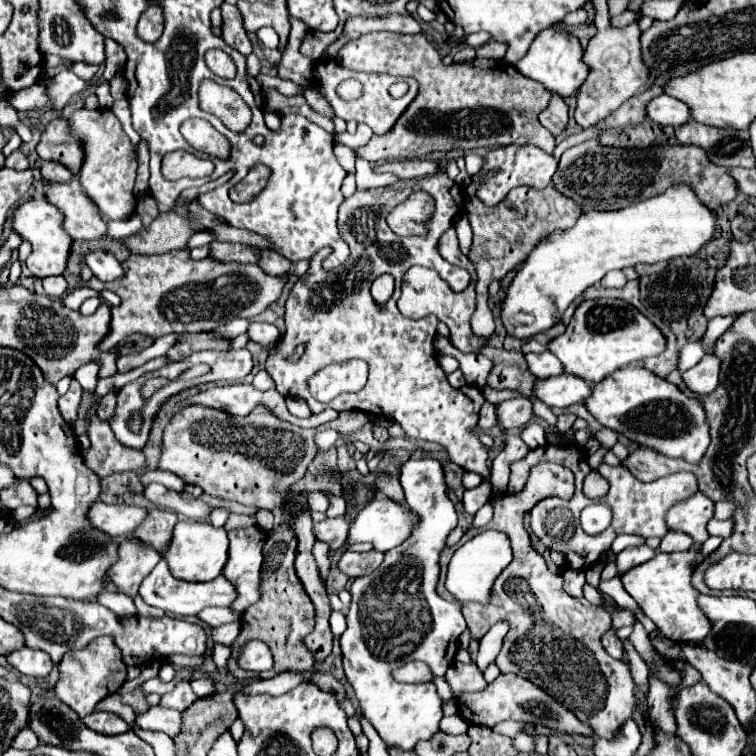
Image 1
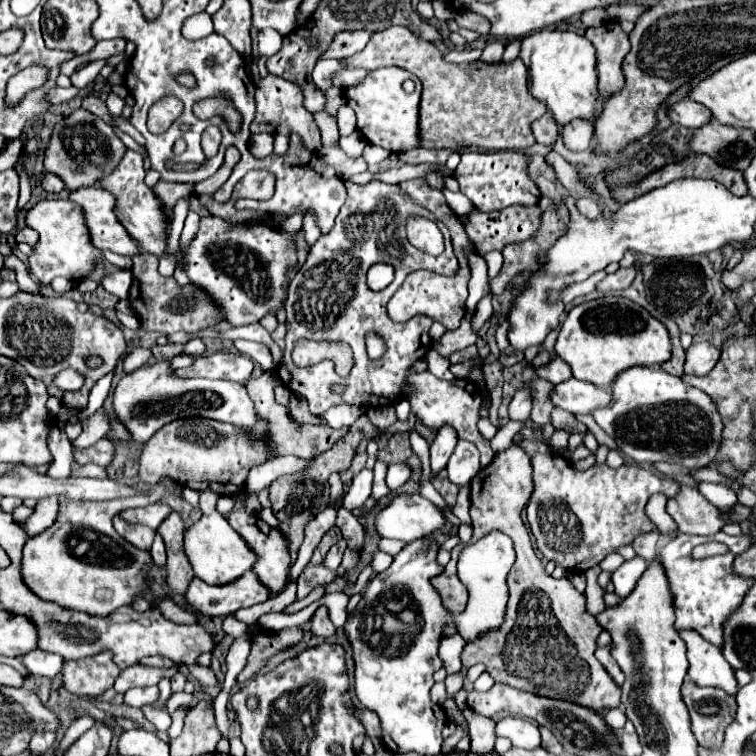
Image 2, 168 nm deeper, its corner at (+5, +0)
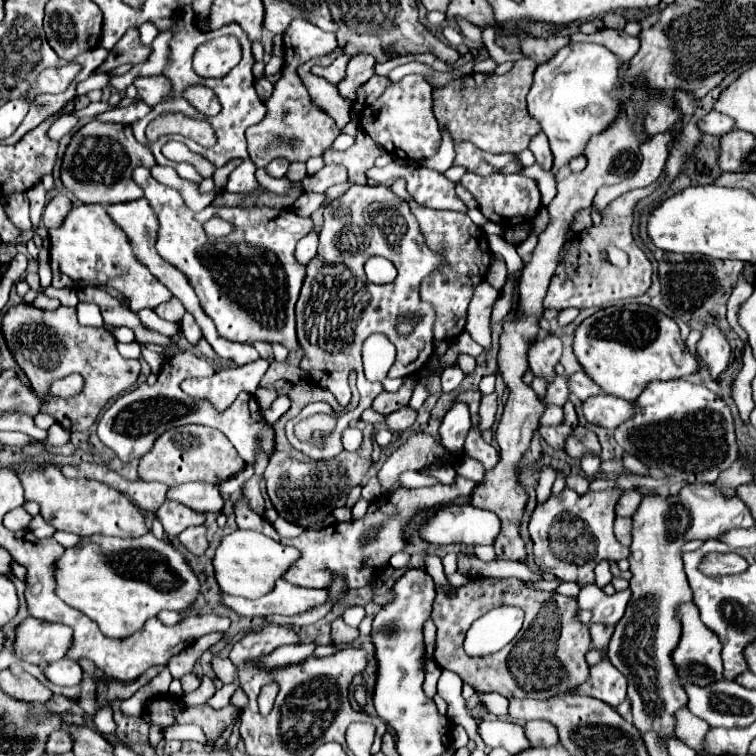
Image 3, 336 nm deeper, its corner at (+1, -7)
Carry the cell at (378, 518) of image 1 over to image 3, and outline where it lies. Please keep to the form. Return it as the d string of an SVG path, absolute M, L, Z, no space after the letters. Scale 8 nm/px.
M471 504L445 506L429 516L421 528L421 536L431 544L461 544L469 548L479 544L491 546L497 532L501 532L499 516L483 508L473 508Z

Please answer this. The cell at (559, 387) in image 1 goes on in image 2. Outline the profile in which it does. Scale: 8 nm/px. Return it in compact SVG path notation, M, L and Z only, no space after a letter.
M569 379L553 387L551 401L555 407L561 407L569 413L593 413L597 407L605 407L611 401L611 393L597 385L589 385L587 381Z

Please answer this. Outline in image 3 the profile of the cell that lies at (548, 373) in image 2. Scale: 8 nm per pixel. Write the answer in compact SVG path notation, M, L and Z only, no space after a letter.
M579 370L579 372L569 376L569 390L579 400L587 400L587 396L603 394L601 388L597 388L597 384L593 384L593 380L589 380L589 376L585 376L583 370Z

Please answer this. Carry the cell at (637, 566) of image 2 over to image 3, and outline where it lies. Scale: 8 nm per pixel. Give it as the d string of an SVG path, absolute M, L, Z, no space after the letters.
M593 583L580 589L577 600L579 600L581 610L591 610L593 612L591 622L601 622L601 624L615 626L621 620L621 616L625 612L625 606L629 602L629 590L607 595Z

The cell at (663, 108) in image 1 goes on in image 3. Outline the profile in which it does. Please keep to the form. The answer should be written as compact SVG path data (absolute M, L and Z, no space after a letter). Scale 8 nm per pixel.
M711 110L701 122L699 122L699 128L705 132L705 134L713 134L713 136L723 136L725 132L731 132L735 128L733 124L733 118L725 116L725 114L719 114L715 110Z

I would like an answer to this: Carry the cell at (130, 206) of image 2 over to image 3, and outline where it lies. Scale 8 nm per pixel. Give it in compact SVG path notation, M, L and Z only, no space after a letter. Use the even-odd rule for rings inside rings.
M139 166L133 170L135 182L145 190L145 198L151 202L159 216L159 238L157 252L161 258L171 262L177 270L181 270L189 282L193 284L203 310L211 316L217 326L217 332L233 342L269 342L283 344L287 350L299 350L297 334L295 334L295 302L299 298L299 290L305 278L305 266L295 260L297 242L311 232L313 222L309 218L297 216L289 208L269 208L269 206L207 206L201 212L193 212L187 208L177 190L159 184L149 168ZM211 216L221 216L235 224L235 232L227 238L209 238L203 232L203 222Z

